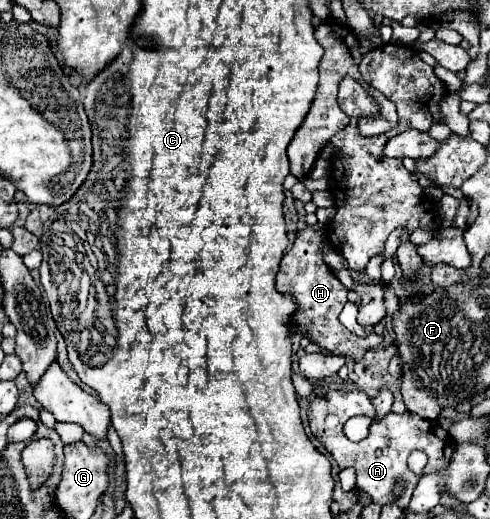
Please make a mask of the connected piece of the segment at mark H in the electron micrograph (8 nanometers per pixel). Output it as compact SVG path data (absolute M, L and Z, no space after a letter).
M322 224L304 226L298 230L294 246L284 254L280 262L280 272L276 276L276 286L282 294L292 294L298 300L298 314L294 316L294 330L302 330L310 336L312 342L322 346L332 354L342 354L352 362L360 362L368 350L380 348L382 336L376 332L366 334L364 338L346 330L338 316L346 304L346 286L336 278L336 274L324 264L320 244L326 240L326 228Z

